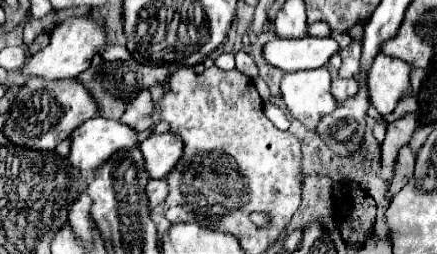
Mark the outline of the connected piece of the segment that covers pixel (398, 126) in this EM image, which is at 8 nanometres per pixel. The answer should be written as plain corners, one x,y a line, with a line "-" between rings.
411,113
387,125
387,137
381,145
381,151
383,151
381,177
383,177
385,183
389,183
389,179
393,175
393,163
395,163
399,149
409,143
415,127
417,127
417,117
411,117

